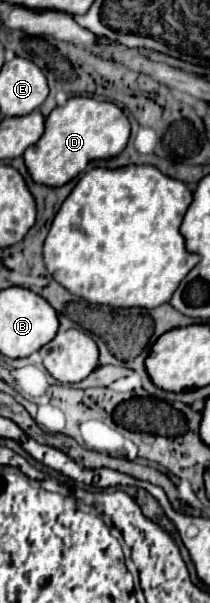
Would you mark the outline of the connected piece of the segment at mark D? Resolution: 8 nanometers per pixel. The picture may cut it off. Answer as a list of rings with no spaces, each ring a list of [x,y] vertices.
[[[72,97],[66,105],[56,107],[46,119],[46,131],[40,141],[24,153],[26,167],[36,183],[62,187],[76,175],[86,171],[90,161],[112,159],[120,155],[130,137],[128,117],[110,101],[92,97]]]

